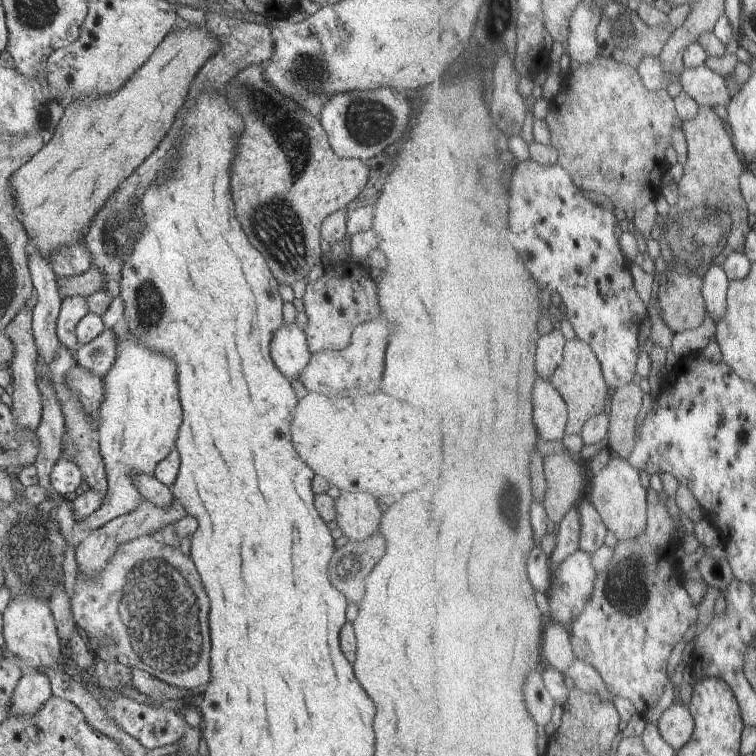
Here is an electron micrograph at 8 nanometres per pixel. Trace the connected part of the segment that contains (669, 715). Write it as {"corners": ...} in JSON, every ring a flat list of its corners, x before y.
{"corners":[[674,704,664,712,658,724,664,738,682,750,694,738,697,718,690,705]]}

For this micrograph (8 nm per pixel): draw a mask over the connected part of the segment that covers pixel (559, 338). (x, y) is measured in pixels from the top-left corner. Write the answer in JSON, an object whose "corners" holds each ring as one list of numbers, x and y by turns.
{"corners":[[562,330,543,335,538,351,538,370,542,379,552,382,556,371,562,366,569,343]]}

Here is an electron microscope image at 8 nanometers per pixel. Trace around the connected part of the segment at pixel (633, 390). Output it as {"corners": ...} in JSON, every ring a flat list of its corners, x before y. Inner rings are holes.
{"corners":[[626,385,612,393,610,446,620,457,629,459,639,443,638,416,644,408,644,388]]}

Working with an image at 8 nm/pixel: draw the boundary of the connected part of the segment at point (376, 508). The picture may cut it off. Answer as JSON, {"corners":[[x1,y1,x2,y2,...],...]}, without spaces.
{"corners":[[342,492,335,499,336,522,350,542,362,542,379,530,384,511,368,492]]}

